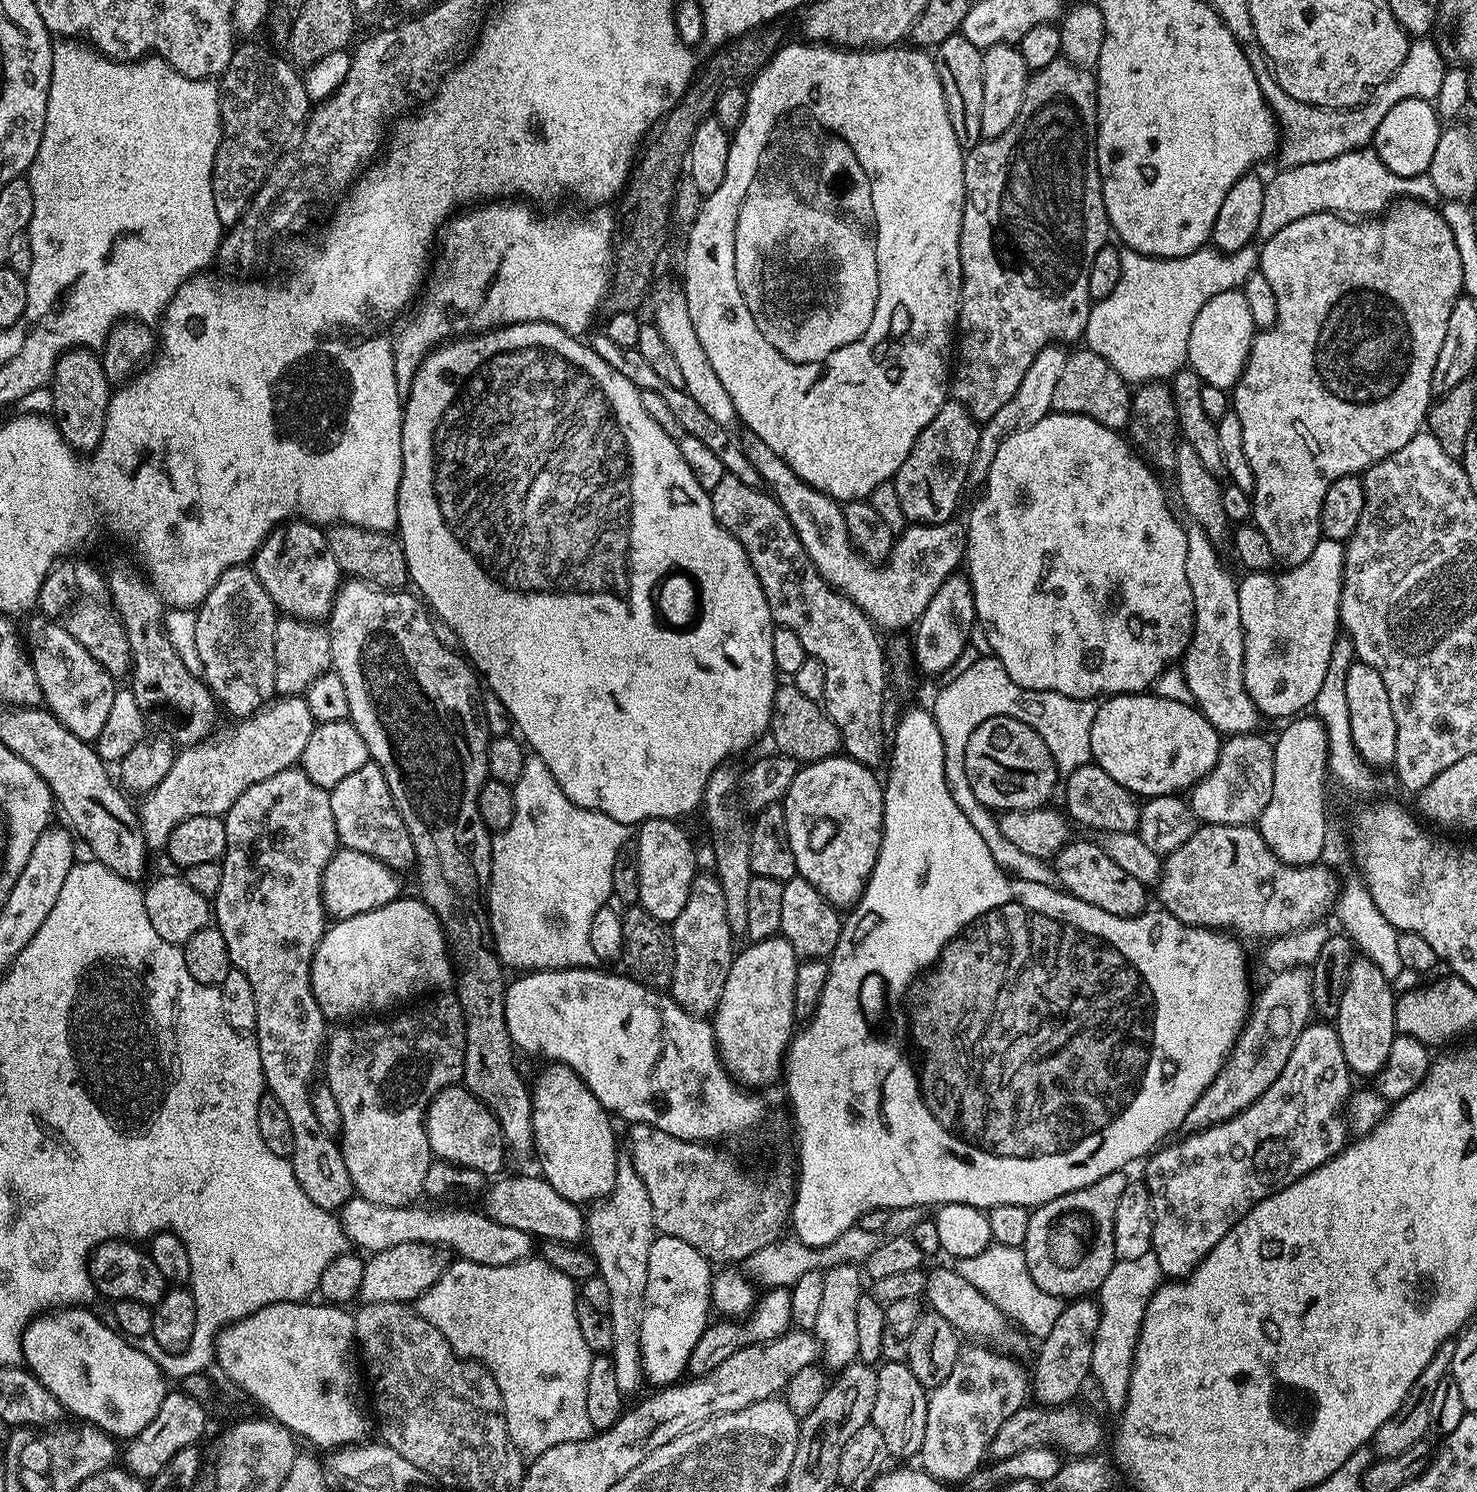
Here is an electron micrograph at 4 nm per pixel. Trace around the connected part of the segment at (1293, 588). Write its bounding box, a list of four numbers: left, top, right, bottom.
[1236,538,1344,718]

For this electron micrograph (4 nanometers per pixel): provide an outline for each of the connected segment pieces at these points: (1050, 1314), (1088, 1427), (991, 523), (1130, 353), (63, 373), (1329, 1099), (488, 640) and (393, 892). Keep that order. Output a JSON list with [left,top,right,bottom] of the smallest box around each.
[[958,1242,1065,1341],[990,1402,1104,1461],[966,412,1195,700],[1083,246,1258,386],[50,348,114,454],[1142,1022,1354,1278],[396,320,778,826],[320,847,401,921]]

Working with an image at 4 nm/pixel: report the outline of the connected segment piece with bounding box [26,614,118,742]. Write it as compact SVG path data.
M39 614L28 624L26 648L30 653L30 663L38 678L38 686L44 695L43 703L49 712L60 719L62 726L78 738L95 742L110 718L110 706L114 706L114 694L118 690L117 681L102 665L64 629L63 623L54 621L47 615Z

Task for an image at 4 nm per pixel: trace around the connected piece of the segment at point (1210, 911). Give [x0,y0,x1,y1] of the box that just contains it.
[1154,824,1341,942]

